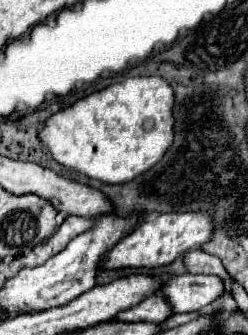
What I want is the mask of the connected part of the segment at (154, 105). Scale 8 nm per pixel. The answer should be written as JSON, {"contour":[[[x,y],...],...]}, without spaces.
{"contour":[[[159,76],[127,78],[53,114],[41,132],[51,156],[69,170],[109,184],[129,182],[163,158],[173,140],[173,90]]]}

